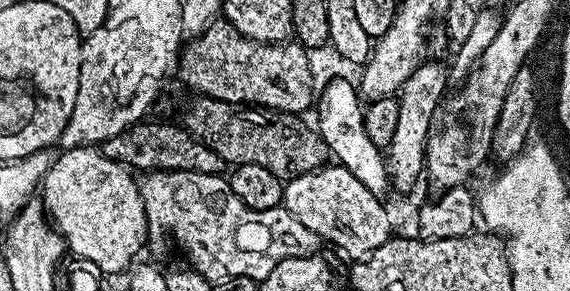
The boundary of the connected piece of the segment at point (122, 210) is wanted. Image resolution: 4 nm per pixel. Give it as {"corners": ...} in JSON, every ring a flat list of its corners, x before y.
{"corners":[[94,146,69,147,60,152,60,155,52,158,51,167,41,184,43,210,47,212,55,230,63,236,66,250,72,256,94,265,103,273,108,271,115,275,118,271,126,272,136,262,135,254,142,249,143,239,148,238,147,214,136,176,122,163,114,163,105,157,102,150]]}

